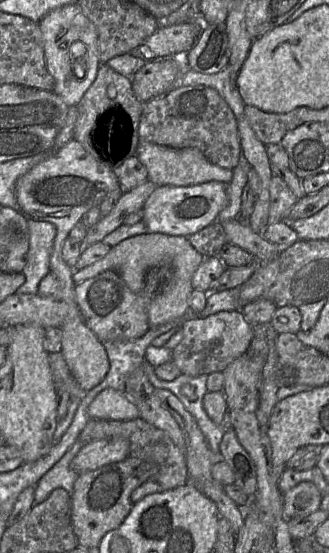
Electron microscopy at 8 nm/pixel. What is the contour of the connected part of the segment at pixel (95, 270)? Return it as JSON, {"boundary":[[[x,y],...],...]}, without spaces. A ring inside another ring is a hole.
{"boundary":[[[151,233],[129,237],[112,247],[101,260],[81,270],[75,270],[73,279],[77,284],[93,278],[107,270],[116,271],[134,293],[142,293],[145,286],[145,276],[149,269],[167,264],[172,269],[172,275],[163,288],[150,299],[148,304],[149,328],[178,320],[188,314],[189,298],[194,290],[192,277],[205,257],[200,254],[185,236]]]}

